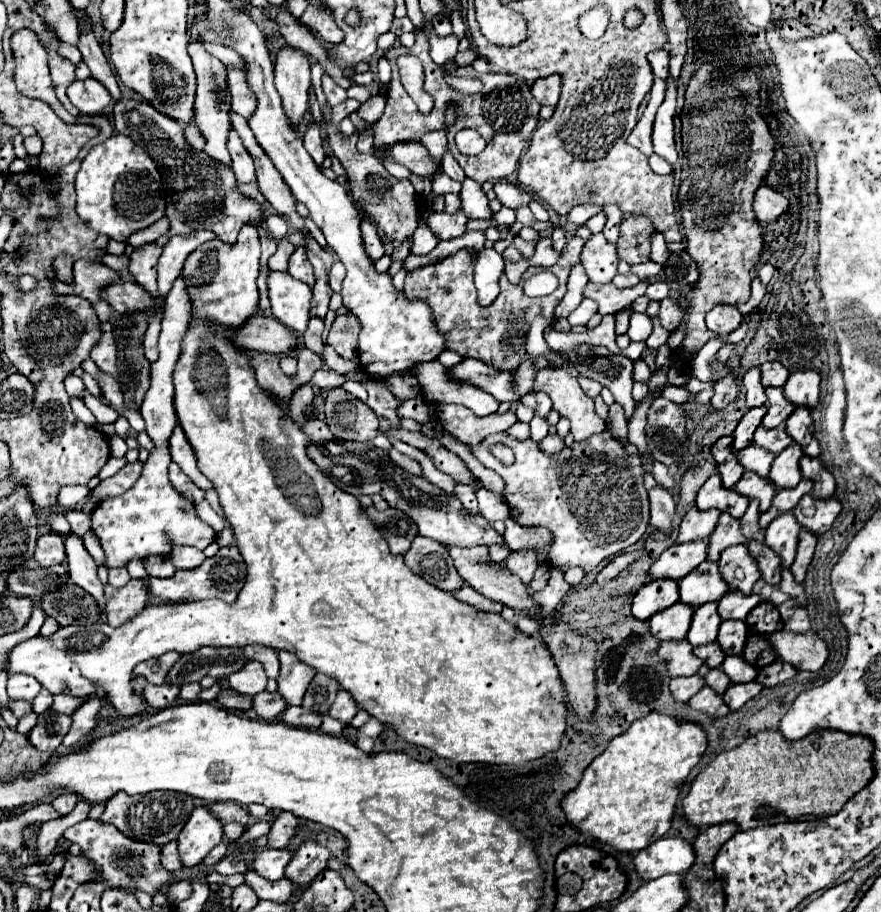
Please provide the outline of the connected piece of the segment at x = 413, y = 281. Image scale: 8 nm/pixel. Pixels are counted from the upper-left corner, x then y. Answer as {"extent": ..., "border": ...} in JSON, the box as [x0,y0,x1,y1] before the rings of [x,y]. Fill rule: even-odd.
{"extent":[404,237,586,371],"border":[[[572,237],[568,241],[562,259],[558,261],[558,265],[552,267],[552,273],[558,277],[558,289],[546,297],[530,299],[524,295],[522,283],[512,285],[510,281],[500,281],[500,293],[494,303],[488,307],[478,305],[476,287],[472,281],[472,269],[476,259],[467,249],[460,249],[434,265],[408,273],[404,281],[404,295],[408,297],[408,301],[420,299],[428,303],[436,321],[436,329],[444,333],[444,341],[448,341],[450,351],[456,351],[462,357],[484,361],[486,365],[496,365],[496,369],[514,371],[522,363],[522,357],[526,357],[524,345],[532,321],[540,315],[546,319],[554,319],[554,311],[566,293],[568,273],[572,265],[580,263],[584,243],[586,241],[580,237]]]}

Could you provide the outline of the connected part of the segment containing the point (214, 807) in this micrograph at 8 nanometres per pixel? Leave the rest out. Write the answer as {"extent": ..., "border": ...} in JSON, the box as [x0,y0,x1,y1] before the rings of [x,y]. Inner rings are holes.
{"extent":[210,803,254,825],"border":[[[210,803],[210,811],[222,821],[222,823],[230,823],[230,821],[238,821],[242,825],[252,825],[254,817],[248,813],[246,807],[236,805],[236,803]]]}

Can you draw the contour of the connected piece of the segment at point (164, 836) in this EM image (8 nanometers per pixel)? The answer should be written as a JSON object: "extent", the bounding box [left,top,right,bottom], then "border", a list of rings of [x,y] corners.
{"extent":[100,793,194,845],"border":[[[116,793],[112,801],[106,801],[106,811],[100,819],[116,825],[126,837],[166,845],[178,837],[192,809],[194,809],[194,797],[188,797],[184,793],[144,793],[140,797],[132,797],[128,793]]]}

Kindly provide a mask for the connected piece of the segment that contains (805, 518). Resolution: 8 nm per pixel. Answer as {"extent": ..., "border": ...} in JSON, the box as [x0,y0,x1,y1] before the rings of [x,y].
{"extent":[792,495,842,535],"border":[[[804,495],[792,513],[804,529],[812,531],[814,535],[822,535],[832,527],[840,509],[842,509],[842,505],[834,497],[820,501],[810,495]]]}

